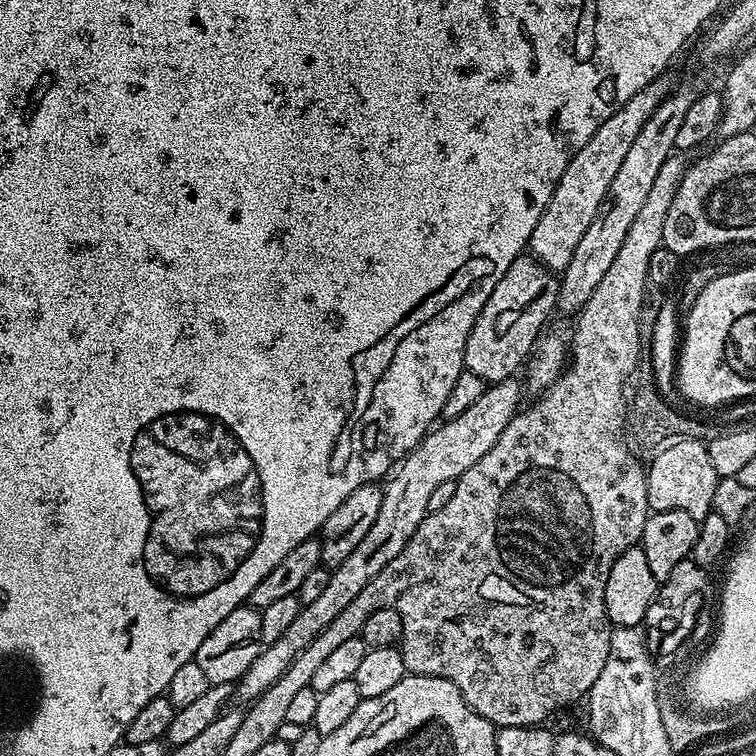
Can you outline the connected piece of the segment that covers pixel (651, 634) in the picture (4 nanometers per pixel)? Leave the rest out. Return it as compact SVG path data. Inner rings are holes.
M691 558L678 562L670 578L659 581L656 596L644 615L644 635L648 638L648 651L657 657L671 658L682 642L692 635L695 620L703 606L705 587L710 582L709 569L695 564Z

